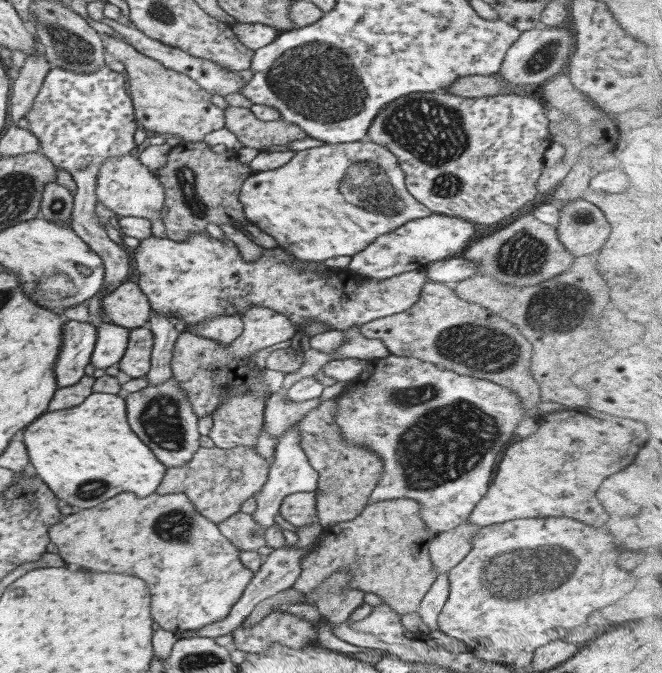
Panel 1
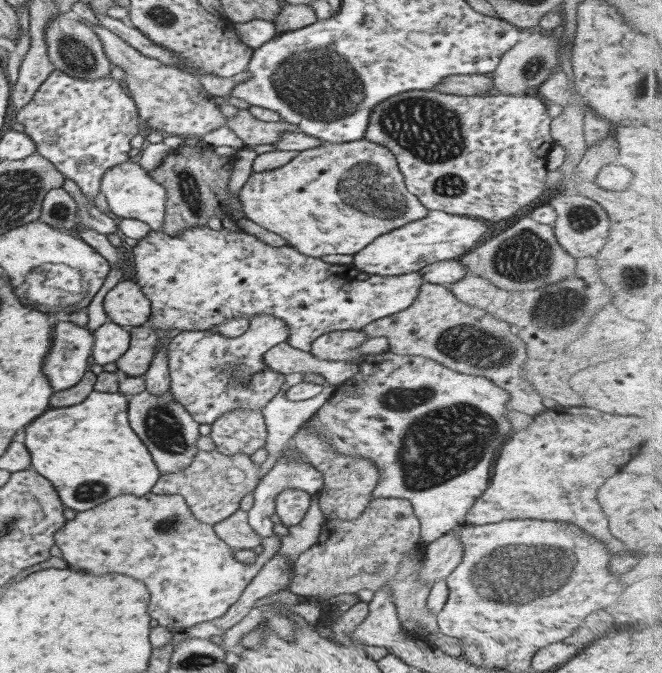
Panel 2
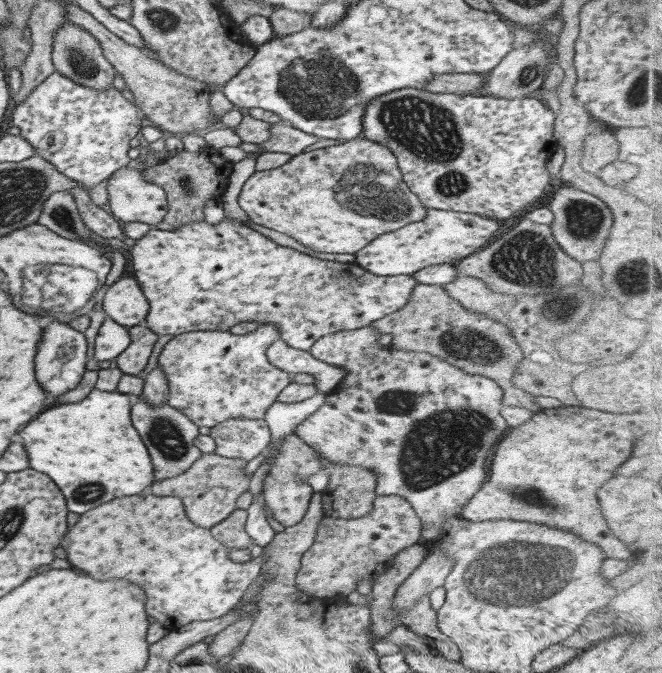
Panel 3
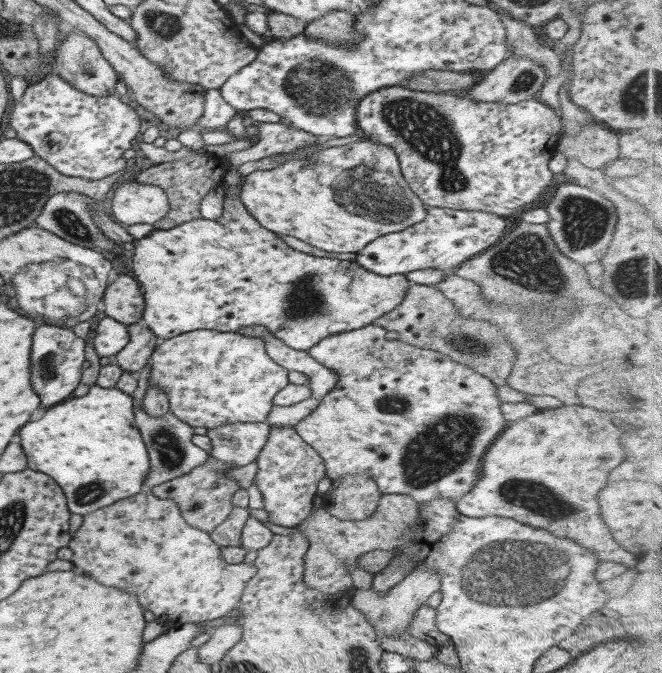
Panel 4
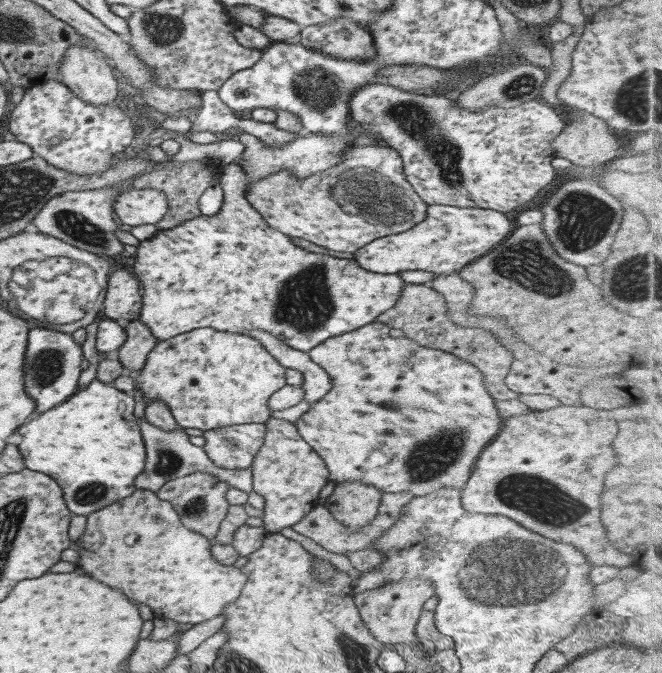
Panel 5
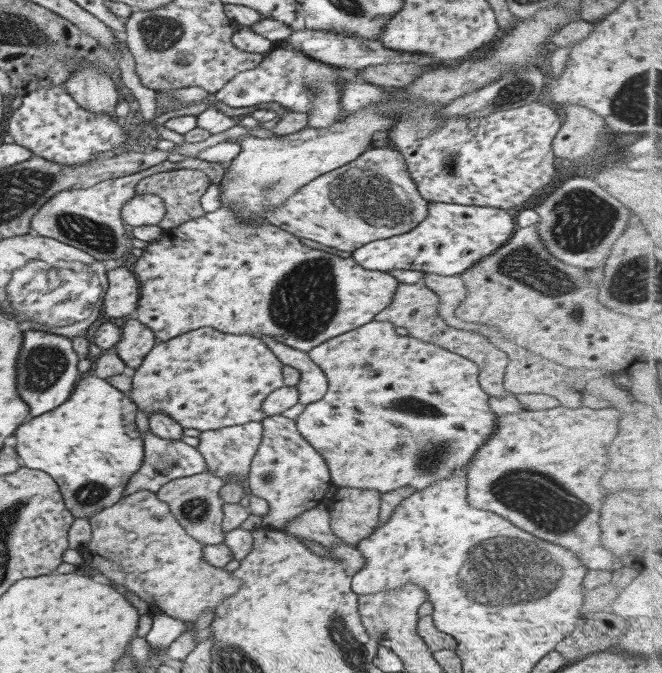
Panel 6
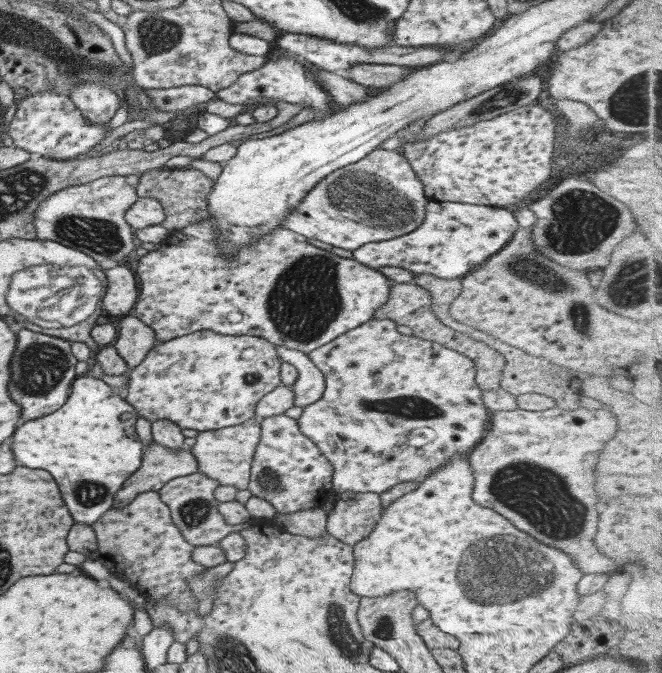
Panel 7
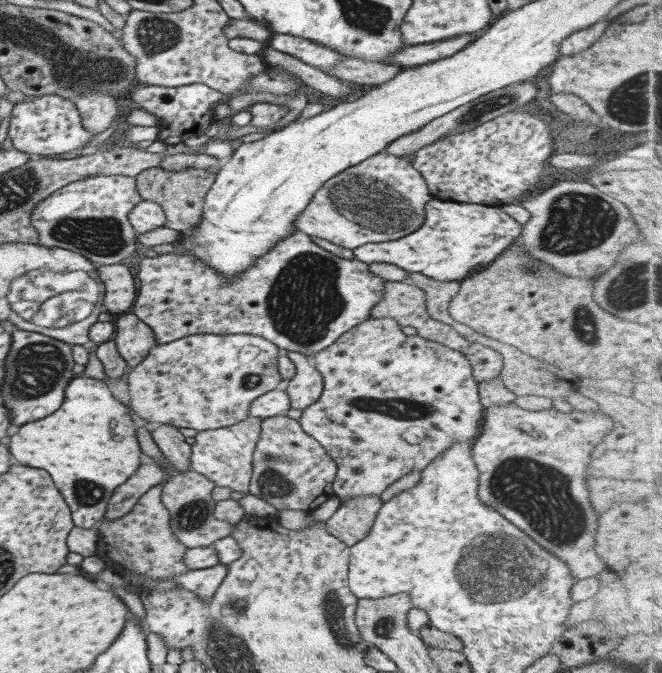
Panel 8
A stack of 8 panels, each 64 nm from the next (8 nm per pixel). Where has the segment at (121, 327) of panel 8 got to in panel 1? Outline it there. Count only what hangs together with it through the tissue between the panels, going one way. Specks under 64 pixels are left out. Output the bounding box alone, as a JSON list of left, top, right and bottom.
[117,326,153,379]

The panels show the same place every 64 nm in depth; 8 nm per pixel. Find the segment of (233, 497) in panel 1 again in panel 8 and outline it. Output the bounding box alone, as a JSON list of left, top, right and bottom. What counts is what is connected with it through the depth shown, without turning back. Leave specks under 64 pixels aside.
[160,470,235,548]

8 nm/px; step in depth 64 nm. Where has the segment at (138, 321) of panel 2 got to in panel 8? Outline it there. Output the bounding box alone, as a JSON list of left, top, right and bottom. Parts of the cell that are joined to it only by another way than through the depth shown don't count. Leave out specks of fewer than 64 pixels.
[96,265,135,314]

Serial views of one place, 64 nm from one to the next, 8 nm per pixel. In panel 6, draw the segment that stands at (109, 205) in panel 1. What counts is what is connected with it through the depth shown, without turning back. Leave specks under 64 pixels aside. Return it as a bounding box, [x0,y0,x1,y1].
[121,193,165,226]

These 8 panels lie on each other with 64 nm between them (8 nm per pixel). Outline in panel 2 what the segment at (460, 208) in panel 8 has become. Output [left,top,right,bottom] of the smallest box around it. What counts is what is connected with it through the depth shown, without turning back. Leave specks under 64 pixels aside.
[352,211,491,276]

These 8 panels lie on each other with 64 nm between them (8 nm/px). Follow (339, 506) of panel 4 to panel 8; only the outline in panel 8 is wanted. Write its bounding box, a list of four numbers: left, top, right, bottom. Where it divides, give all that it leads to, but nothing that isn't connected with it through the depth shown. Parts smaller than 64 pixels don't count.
[325,495,381,547]

